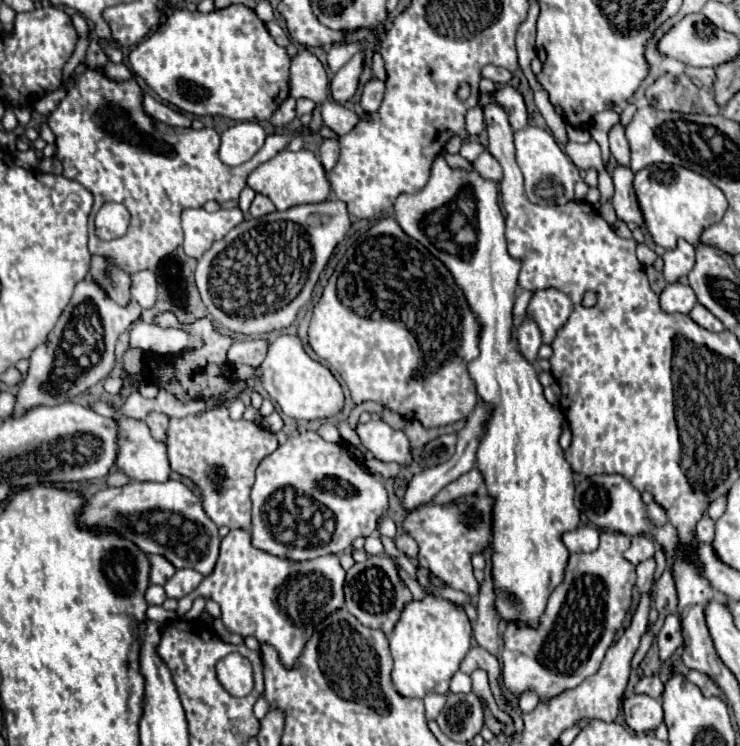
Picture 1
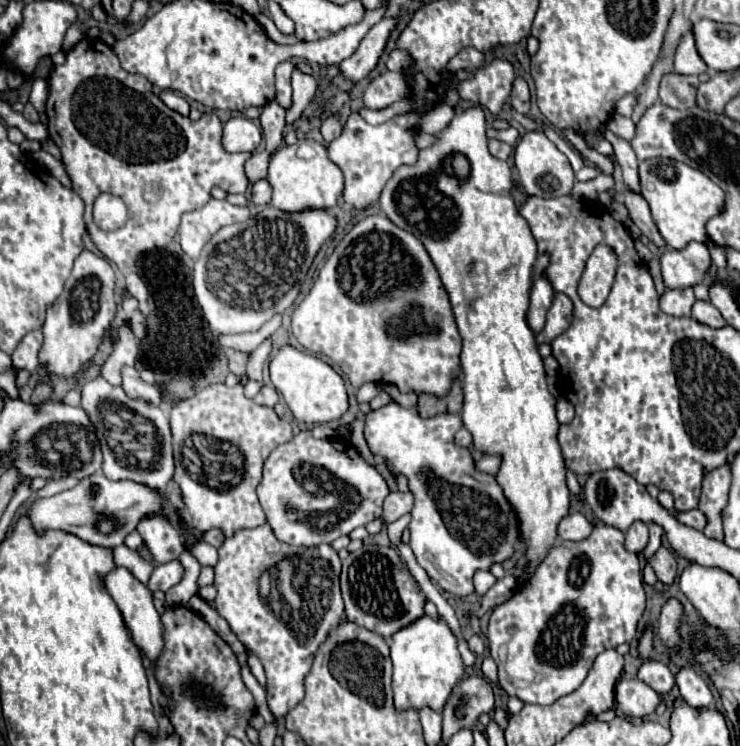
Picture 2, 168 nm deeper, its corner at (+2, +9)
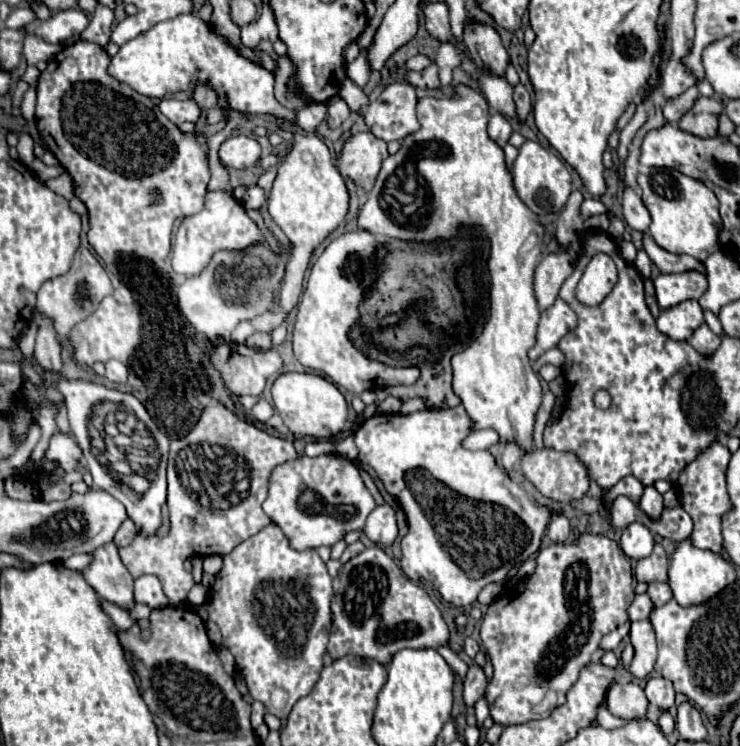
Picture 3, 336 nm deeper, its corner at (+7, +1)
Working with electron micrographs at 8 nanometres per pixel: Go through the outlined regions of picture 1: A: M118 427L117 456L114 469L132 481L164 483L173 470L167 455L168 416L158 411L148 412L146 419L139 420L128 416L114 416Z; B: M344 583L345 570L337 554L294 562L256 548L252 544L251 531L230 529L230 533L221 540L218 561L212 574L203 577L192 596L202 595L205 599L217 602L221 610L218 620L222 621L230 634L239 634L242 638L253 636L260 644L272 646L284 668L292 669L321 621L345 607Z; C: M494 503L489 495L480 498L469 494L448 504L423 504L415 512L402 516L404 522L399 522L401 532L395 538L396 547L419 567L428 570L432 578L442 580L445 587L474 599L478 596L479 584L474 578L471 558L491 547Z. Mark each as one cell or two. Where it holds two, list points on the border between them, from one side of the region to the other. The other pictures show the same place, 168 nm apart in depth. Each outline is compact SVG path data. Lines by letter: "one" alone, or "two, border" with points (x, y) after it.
A: two, border (143, 420), (149, 432), (156, 439), (164, 442)
B: one
C: two, border (401, 532), (407, 533), (417, 546), (415, 561)

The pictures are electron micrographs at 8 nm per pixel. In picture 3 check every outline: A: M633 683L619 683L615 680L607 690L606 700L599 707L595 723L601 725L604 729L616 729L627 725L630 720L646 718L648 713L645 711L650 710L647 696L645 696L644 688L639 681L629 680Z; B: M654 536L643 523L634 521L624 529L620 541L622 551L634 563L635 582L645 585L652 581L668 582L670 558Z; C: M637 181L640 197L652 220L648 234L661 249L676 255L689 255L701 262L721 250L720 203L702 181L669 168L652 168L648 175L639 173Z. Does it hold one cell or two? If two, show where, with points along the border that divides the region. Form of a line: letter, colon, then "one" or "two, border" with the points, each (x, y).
A: two, border (605, 702), (606, 707), (615, 716), (629, 720)
B: two, border (656, 543), (649, 554), (634, 563)
C: one

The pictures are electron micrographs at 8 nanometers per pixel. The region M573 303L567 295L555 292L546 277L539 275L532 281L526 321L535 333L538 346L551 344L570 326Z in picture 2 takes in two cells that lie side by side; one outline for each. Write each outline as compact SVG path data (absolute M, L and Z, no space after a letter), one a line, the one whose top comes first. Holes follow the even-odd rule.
M539 275L538 279L532 281L526 321L530 330L535 334L544 329L546 315L552 303L554 292L546 277Z
M554 292L552 303L546 315L544 329L535 334L536 344L538 346L541 346L541 344L550 345L551 341L568 329L572 317L572 300L562 292Z

